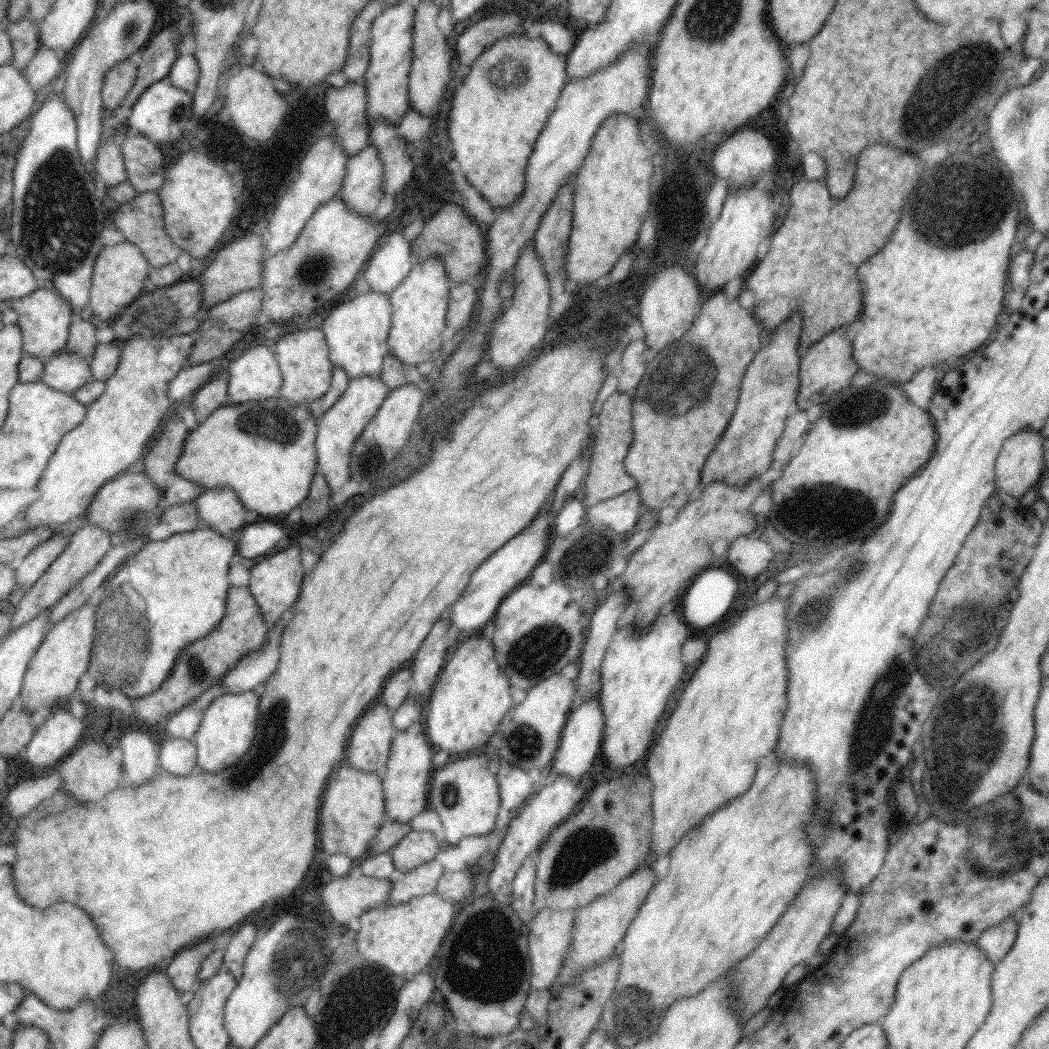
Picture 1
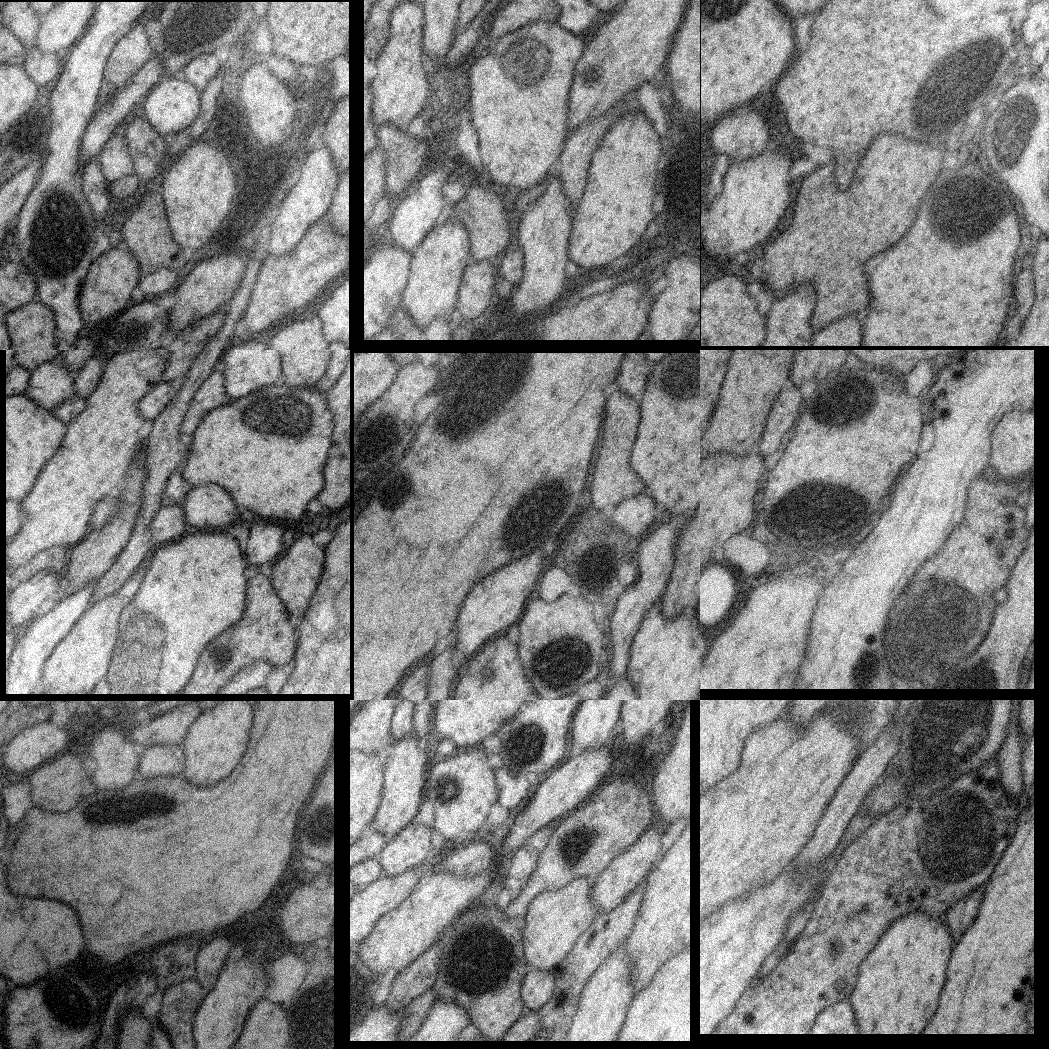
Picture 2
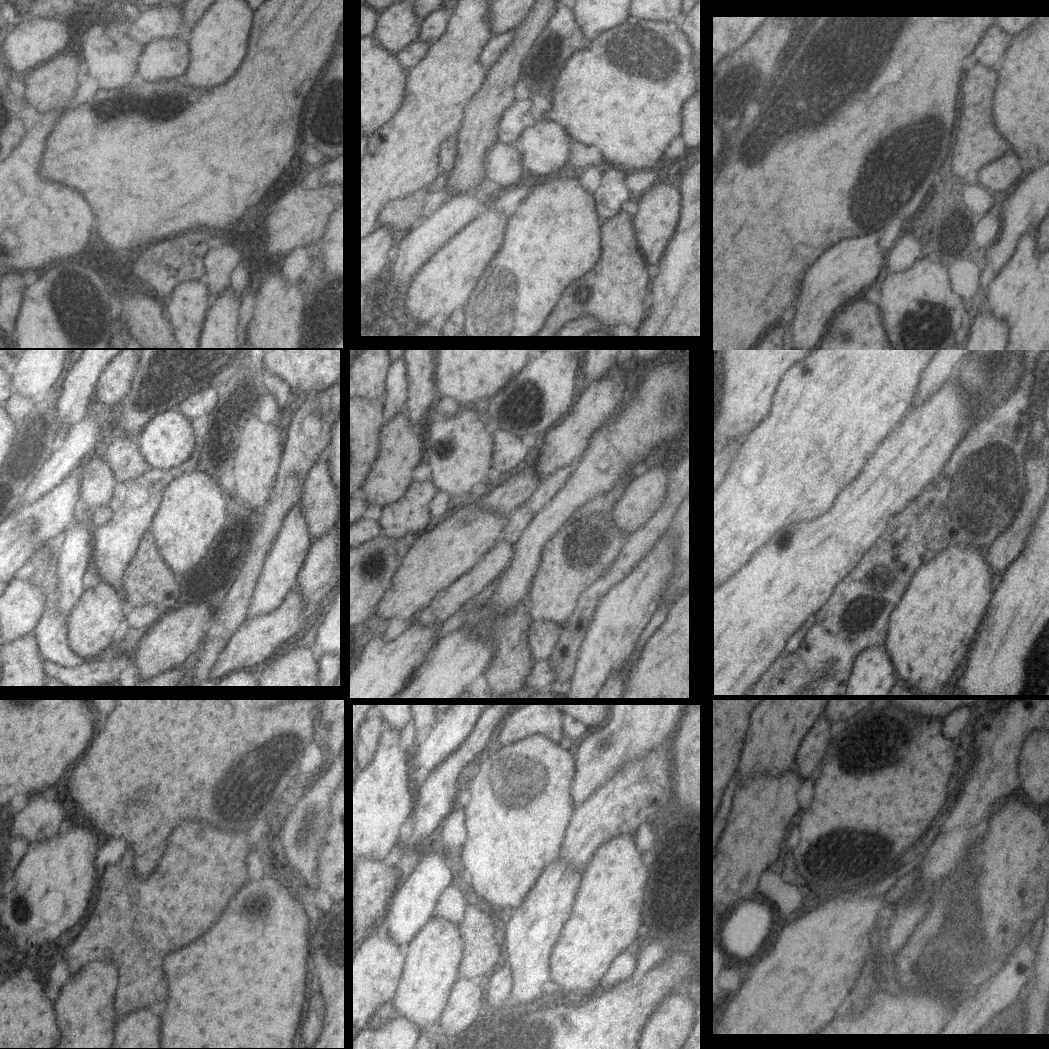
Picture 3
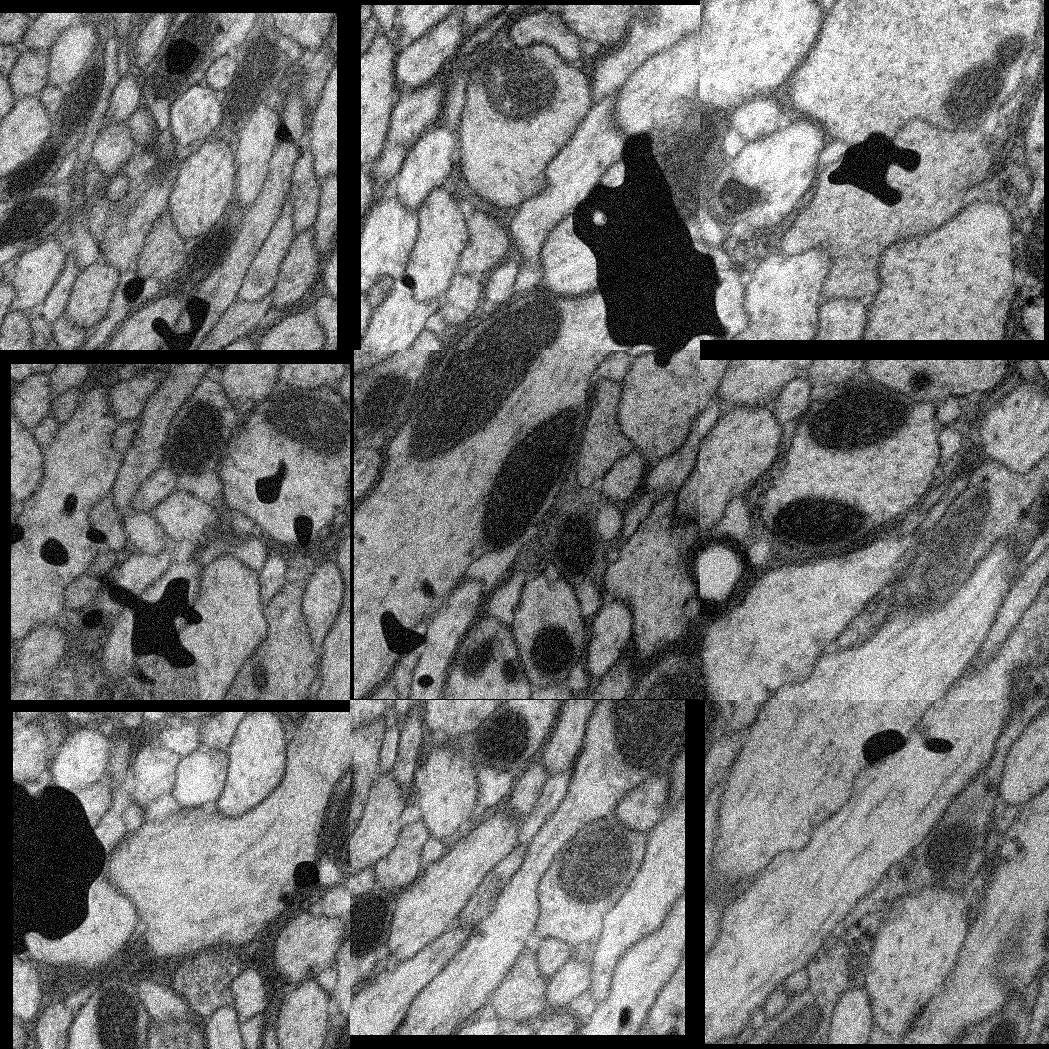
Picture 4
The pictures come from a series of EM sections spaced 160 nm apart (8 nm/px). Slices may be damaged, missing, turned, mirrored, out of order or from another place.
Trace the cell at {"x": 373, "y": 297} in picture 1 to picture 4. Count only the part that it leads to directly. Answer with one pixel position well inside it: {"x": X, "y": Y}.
{"x": 388, "y": 236}

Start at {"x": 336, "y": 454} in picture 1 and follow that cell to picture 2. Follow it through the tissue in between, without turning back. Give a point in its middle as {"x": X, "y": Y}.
{"x": 369, "y": 374}

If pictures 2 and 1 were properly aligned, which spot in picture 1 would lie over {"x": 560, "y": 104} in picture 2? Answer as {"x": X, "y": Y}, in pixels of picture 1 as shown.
{"x": 544, "y": 123}

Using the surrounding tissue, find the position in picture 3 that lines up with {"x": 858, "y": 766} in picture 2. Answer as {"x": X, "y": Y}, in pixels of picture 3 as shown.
{"x": 888, "y": 427}

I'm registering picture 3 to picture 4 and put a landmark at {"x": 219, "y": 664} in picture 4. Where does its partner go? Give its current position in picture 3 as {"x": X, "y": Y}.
{"x": 545, "y": 285}

